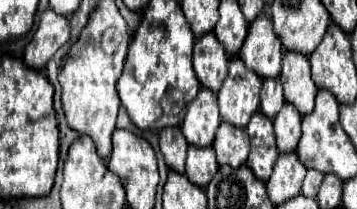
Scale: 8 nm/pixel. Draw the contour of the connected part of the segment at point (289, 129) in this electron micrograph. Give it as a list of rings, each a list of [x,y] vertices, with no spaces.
[[[285,104],[281,112],[273,120],[275,136],[277,136],[277,148],[285,154],[289,150],[295,150],[301,138],[301,114],[295,106]]]

